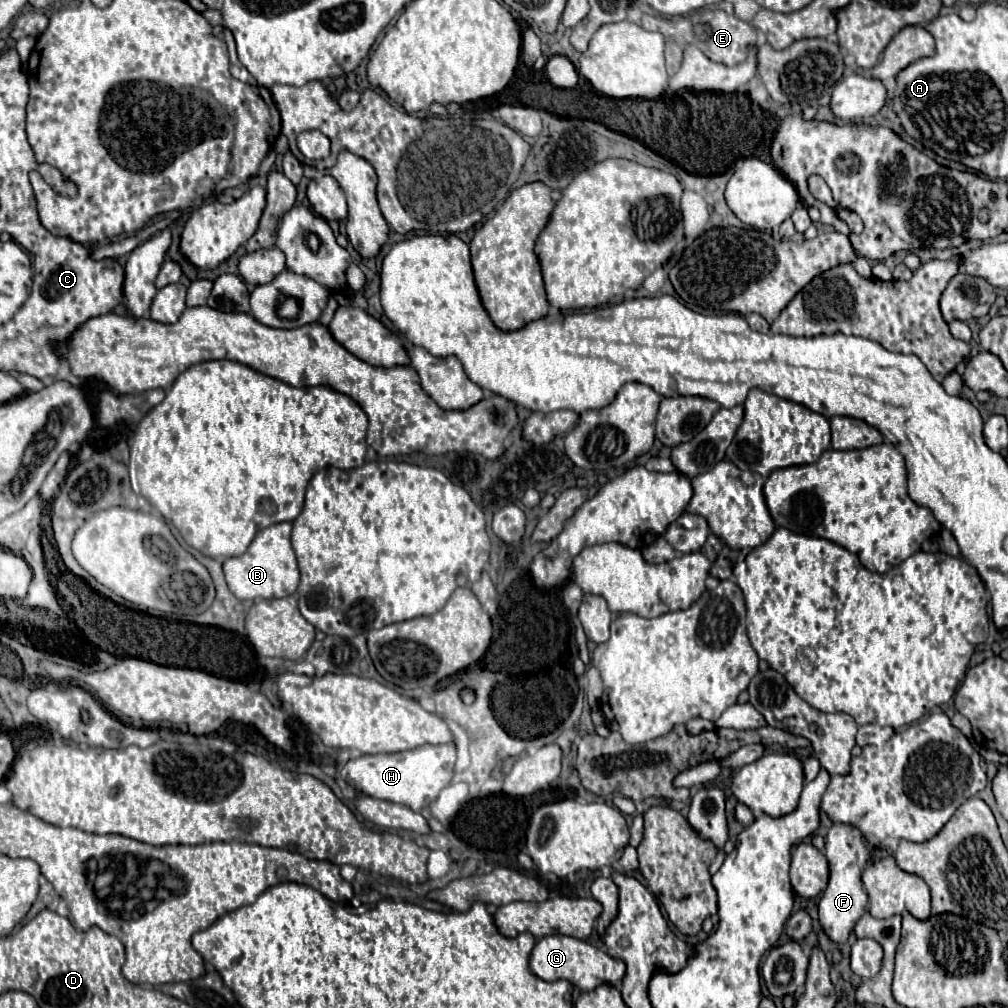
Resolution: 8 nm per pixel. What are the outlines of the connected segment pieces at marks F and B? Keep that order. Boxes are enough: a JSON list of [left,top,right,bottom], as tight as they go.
[[819,823,871,945],[223,523,299,599]]

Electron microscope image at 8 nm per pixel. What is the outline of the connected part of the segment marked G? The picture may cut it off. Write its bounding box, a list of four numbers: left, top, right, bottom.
[529,935,625,991]

